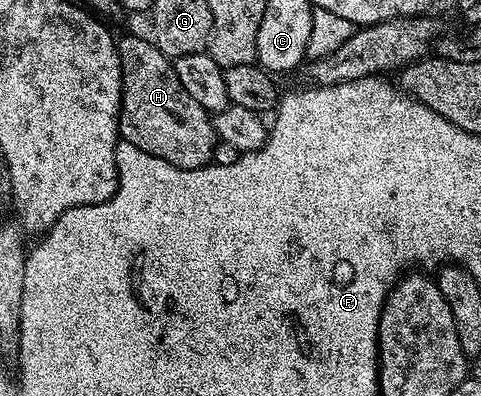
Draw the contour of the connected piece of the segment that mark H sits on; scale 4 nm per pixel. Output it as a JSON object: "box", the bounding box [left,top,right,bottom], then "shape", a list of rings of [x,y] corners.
{"box":[117,35,215,169],"shape":[[[127,35],[117,46],[124,73],[120,136],[181,169],[208,166],[215,154],[215,125],[208,111],[183,88],[174,62],[150,38]]]}

